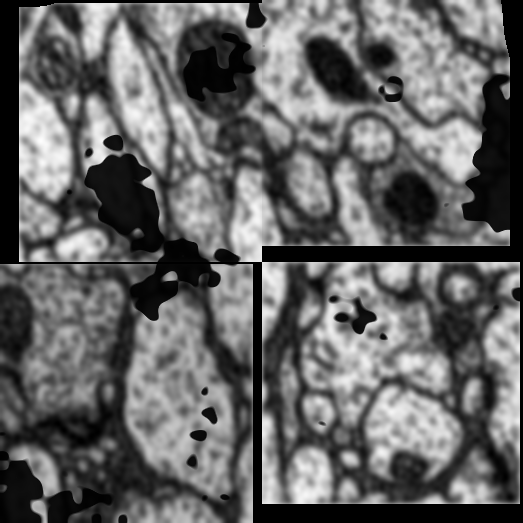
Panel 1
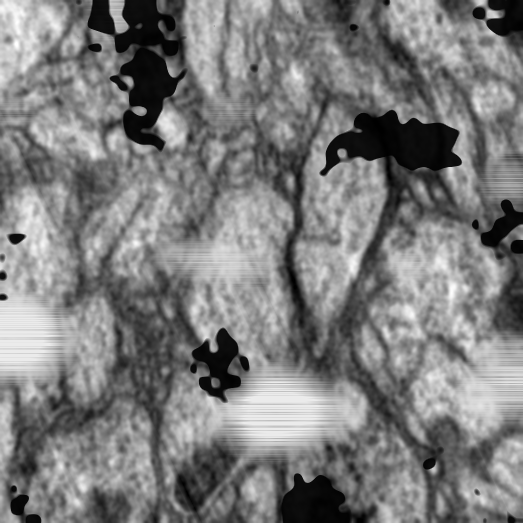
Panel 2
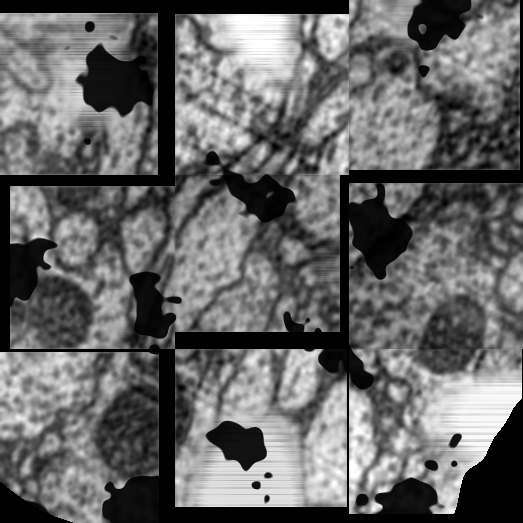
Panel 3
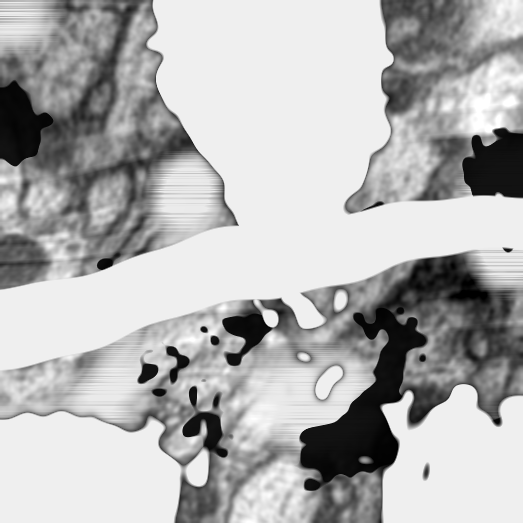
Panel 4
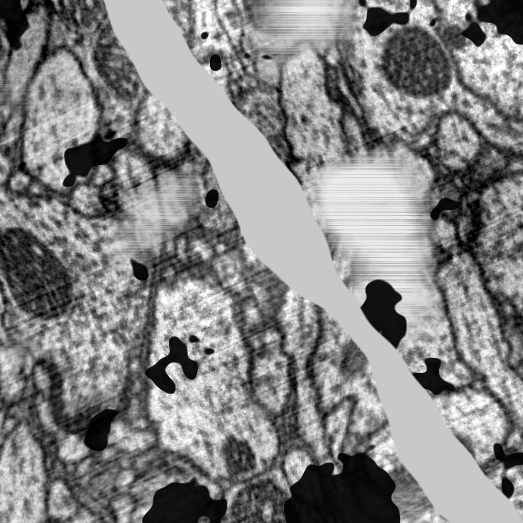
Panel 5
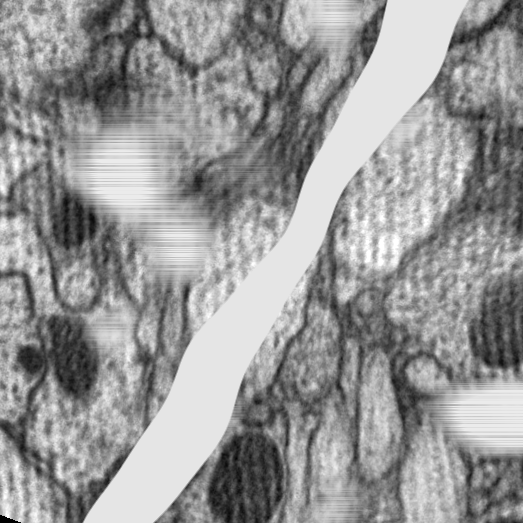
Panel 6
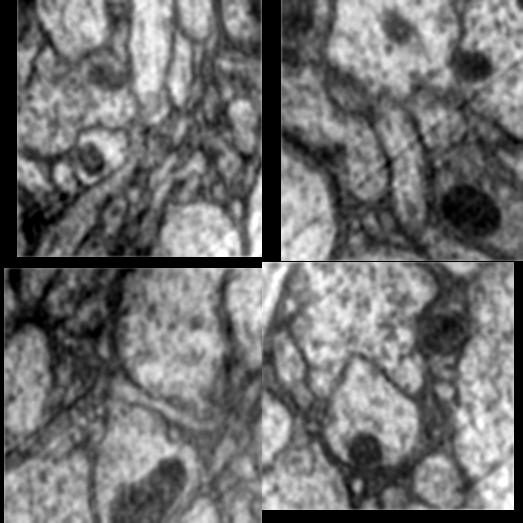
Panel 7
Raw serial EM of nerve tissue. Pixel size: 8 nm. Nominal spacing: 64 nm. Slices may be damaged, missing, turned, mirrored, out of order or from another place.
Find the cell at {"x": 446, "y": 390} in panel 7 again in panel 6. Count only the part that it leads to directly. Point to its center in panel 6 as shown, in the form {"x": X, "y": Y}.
{"x": 121, "y": 18}

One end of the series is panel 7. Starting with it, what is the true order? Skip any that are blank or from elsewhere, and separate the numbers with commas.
7, 2, 1, 6, 3, 4, 5

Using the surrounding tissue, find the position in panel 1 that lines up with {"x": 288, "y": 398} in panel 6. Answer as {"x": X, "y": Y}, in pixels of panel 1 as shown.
{"x": 212, "y": 162}

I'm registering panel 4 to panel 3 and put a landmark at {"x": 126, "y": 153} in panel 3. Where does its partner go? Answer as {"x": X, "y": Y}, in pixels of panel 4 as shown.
{"x": 132, "y": 116}

